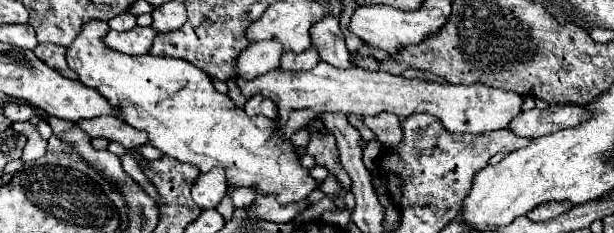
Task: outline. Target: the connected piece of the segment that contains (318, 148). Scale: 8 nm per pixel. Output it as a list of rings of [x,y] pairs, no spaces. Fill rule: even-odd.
[[[324,132],[324,134],[312,134],[310,138],[310,144],[306,146],[306,154],[314,156],[316,164],[318,166],[324,166],[328,168],[328,174],[334,176],[340,186],[342,186],[342,192],[348,192],[350,190],[350,176],[346,174],[346,170],[342,168],[340,164],[340,156],[338,156],[338,148],[336,148],[336,140],[332,138],[332,134]]]

